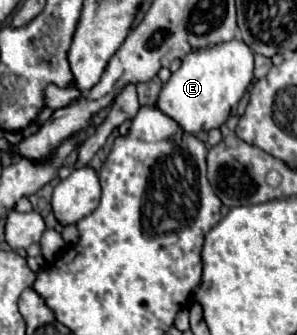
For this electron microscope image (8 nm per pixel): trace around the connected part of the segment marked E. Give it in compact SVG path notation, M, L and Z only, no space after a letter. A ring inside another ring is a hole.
M231 40L227 44L219 44L219 48L207 48L207 52L189 52L183 58L181 68L163 84L155 106L189 134L197 134L201 130L207 132L221 128L227 122L231 108L241 100L251 82L253 52L247 44Z

